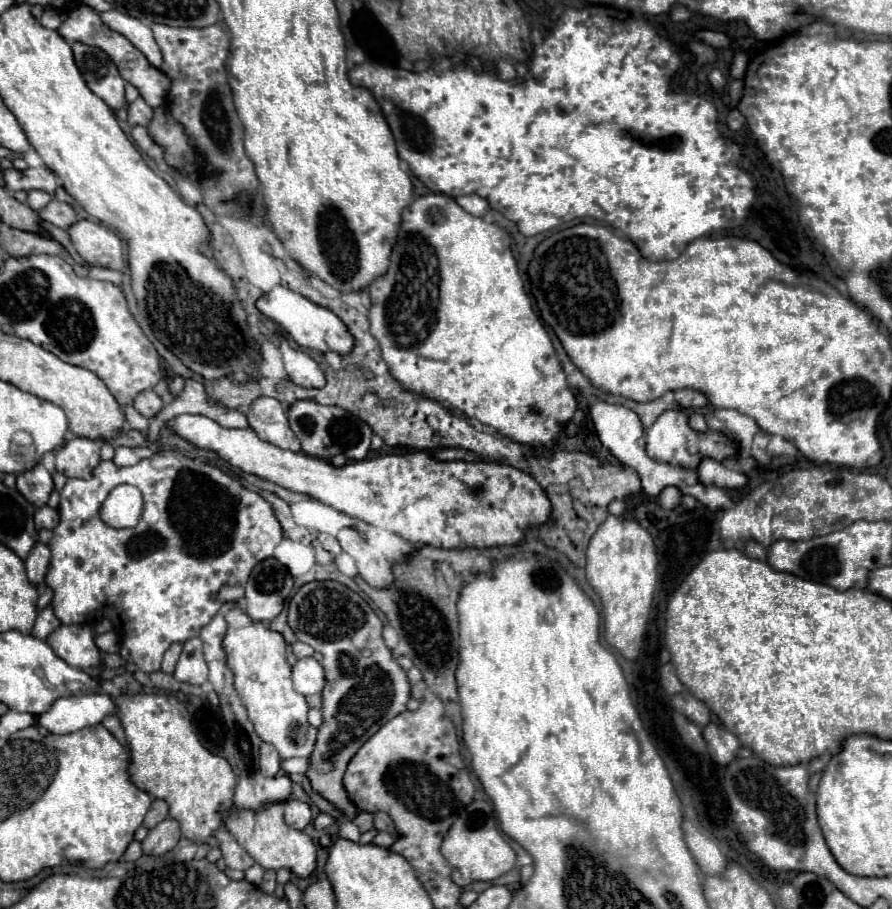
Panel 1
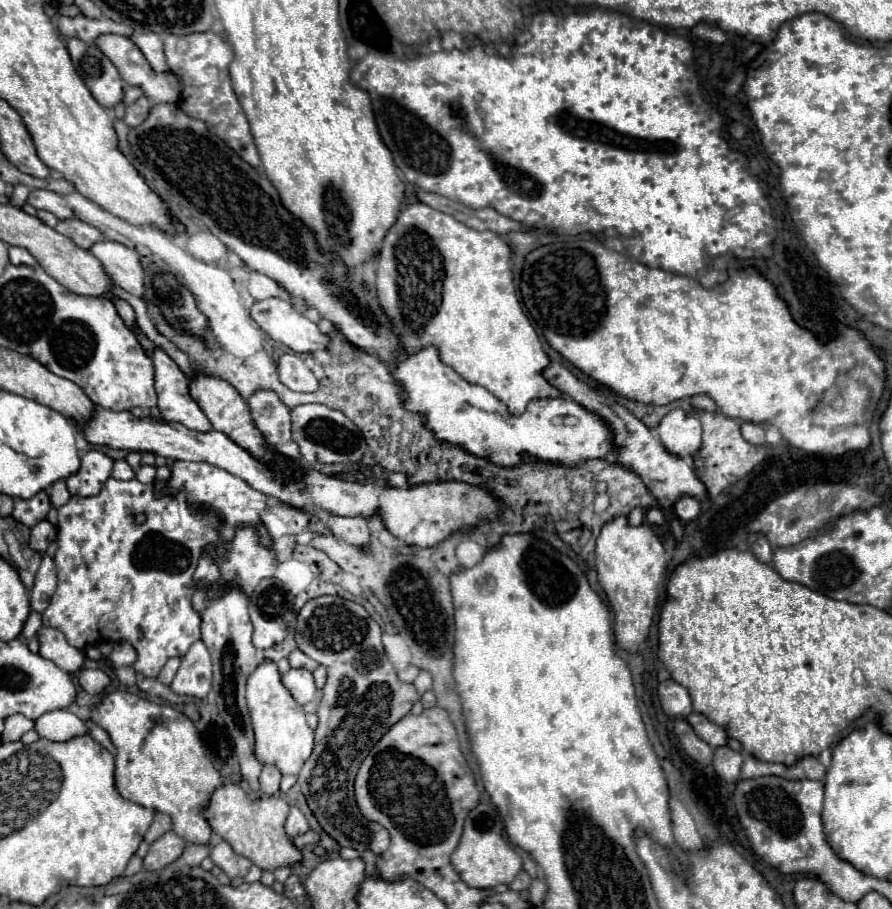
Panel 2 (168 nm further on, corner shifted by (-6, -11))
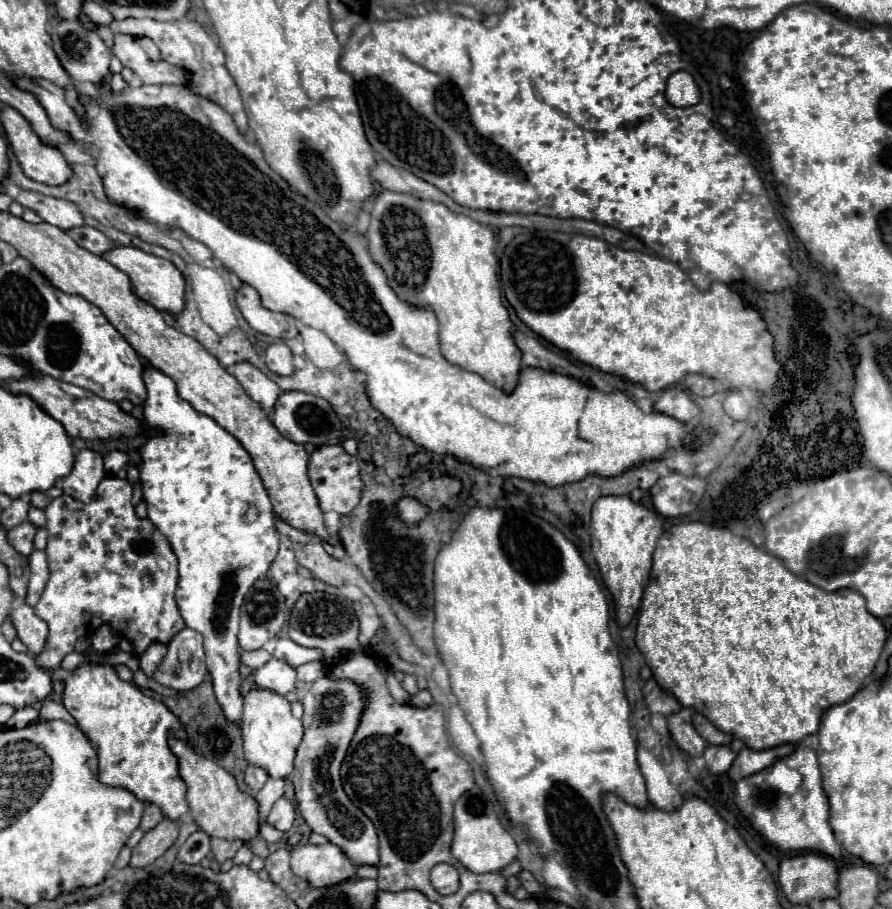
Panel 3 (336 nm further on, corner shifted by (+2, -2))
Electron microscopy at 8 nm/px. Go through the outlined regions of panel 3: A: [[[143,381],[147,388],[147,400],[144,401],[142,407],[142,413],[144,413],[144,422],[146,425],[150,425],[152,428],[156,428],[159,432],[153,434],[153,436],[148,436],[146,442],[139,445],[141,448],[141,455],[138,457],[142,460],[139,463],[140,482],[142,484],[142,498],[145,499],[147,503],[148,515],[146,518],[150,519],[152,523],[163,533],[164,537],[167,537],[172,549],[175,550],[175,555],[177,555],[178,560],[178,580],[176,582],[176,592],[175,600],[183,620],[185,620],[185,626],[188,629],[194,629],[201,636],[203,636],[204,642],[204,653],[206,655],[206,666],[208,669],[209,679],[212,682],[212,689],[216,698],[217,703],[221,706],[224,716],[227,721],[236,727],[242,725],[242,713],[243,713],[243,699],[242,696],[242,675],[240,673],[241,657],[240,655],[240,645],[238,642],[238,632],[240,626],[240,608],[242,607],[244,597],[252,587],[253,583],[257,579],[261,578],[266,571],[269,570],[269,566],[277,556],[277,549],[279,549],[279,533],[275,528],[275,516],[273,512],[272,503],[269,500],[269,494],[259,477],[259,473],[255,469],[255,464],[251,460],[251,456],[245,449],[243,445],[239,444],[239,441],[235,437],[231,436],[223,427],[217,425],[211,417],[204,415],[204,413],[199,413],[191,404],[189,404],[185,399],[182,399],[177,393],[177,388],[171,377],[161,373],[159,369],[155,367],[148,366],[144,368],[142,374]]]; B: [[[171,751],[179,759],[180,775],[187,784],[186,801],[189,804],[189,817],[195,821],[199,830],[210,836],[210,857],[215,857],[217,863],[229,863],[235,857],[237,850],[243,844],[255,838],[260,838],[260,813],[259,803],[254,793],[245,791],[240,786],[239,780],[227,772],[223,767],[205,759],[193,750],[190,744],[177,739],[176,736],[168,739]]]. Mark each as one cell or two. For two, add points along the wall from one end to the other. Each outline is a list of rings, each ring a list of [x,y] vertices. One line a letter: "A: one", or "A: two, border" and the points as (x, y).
A: one
B: two, border (210, 838), (217, 836), (226, 840), (237, 839), (243, 843)

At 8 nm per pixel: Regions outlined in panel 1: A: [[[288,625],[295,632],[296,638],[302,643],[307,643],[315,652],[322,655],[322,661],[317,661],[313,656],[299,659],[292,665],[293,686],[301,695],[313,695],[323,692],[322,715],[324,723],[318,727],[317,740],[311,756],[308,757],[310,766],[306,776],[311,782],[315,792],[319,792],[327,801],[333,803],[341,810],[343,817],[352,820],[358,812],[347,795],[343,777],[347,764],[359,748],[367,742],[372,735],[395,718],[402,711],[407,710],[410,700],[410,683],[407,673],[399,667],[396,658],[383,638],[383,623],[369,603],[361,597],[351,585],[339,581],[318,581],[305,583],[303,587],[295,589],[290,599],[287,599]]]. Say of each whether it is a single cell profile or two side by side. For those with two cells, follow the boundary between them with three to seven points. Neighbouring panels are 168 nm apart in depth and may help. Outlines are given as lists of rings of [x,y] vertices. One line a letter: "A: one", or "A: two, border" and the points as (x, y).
A: two, border (320, 661), (325, 678), (322, 691)

